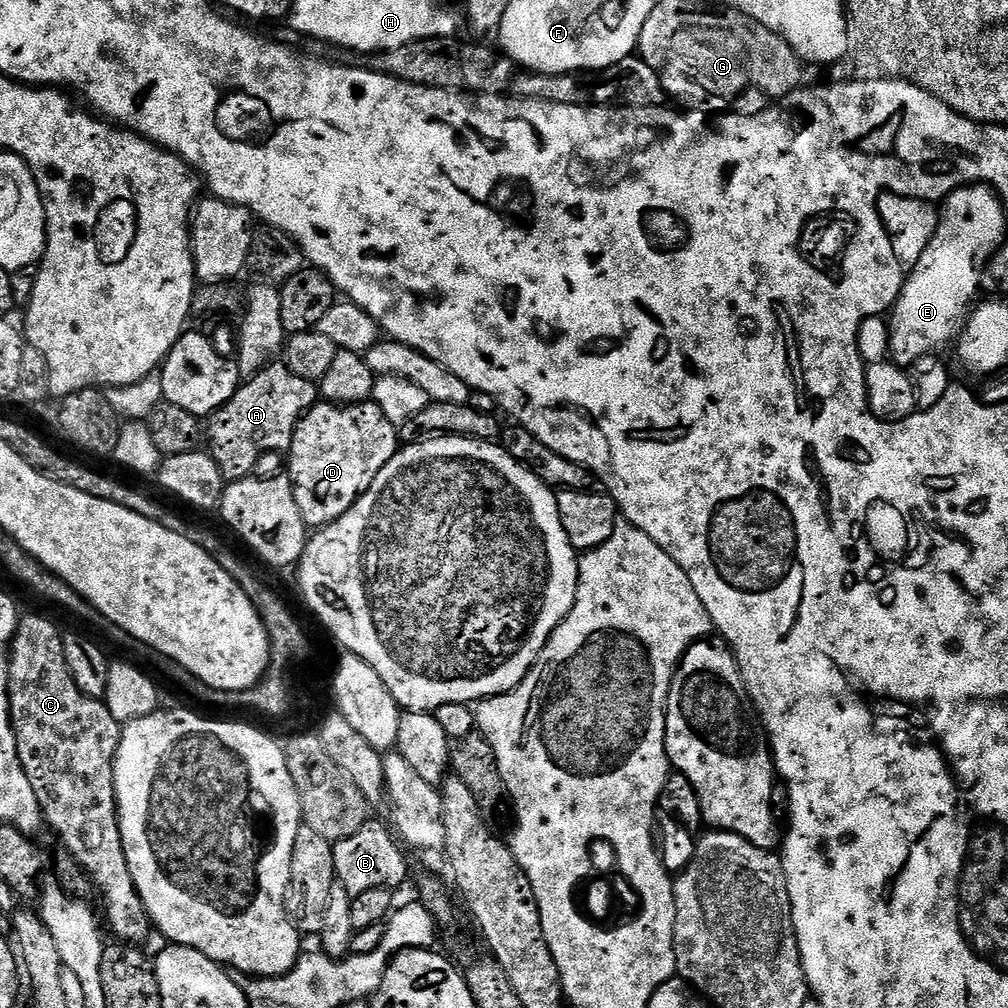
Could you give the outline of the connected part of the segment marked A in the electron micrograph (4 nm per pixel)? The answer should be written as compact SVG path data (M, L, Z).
M272 362L260 369L251 378L245 379L237 388L236 393L227 400L223 406L212 413L206 424L206 440L212 443L210 452L218 461L220 472L225 481L243 480L253 475L256 459L267 452L280 452L291 449L292 436L296 432L296 424L300 417L317 403L318 388L315 383L306 378L298 378L283 362Z

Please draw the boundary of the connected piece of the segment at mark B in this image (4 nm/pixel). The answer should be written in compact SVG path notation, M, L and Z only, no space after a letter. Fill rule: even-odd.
M376 818L369 819L368 823L363 824L357 832L331 845L335 879L346 888L352 898L375 888L396 890L408 876L408 864L404 861L405 849L398 840L397 844L395 838L388 833L386 825L379 824Z

